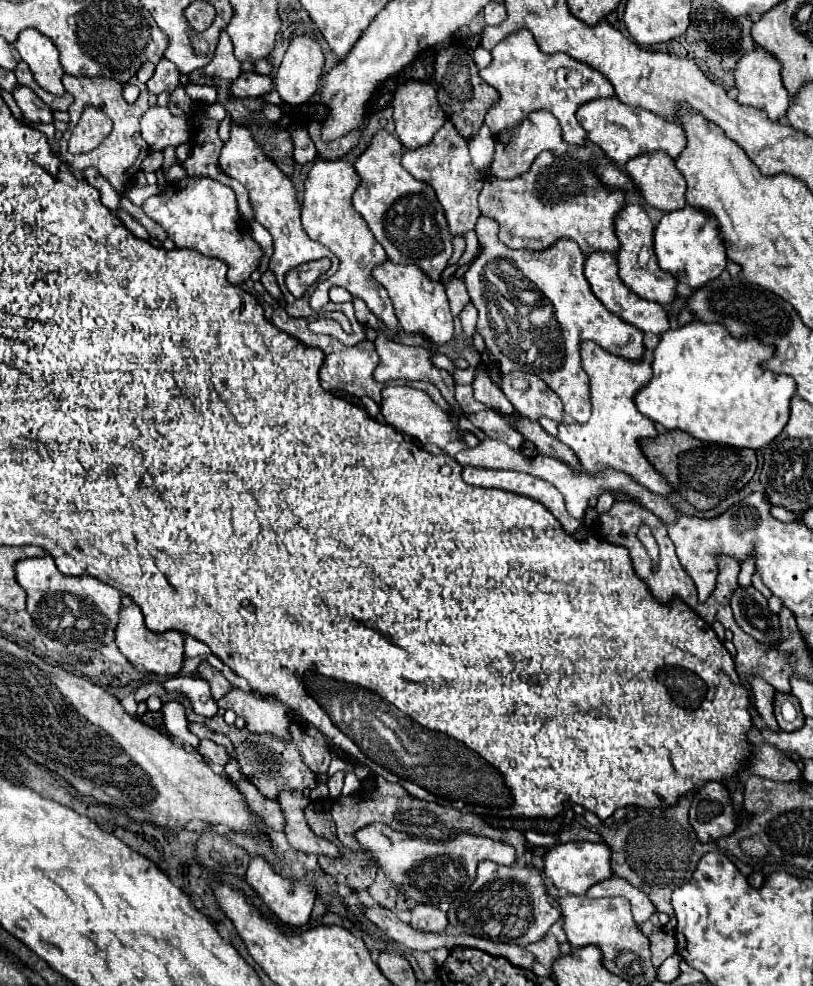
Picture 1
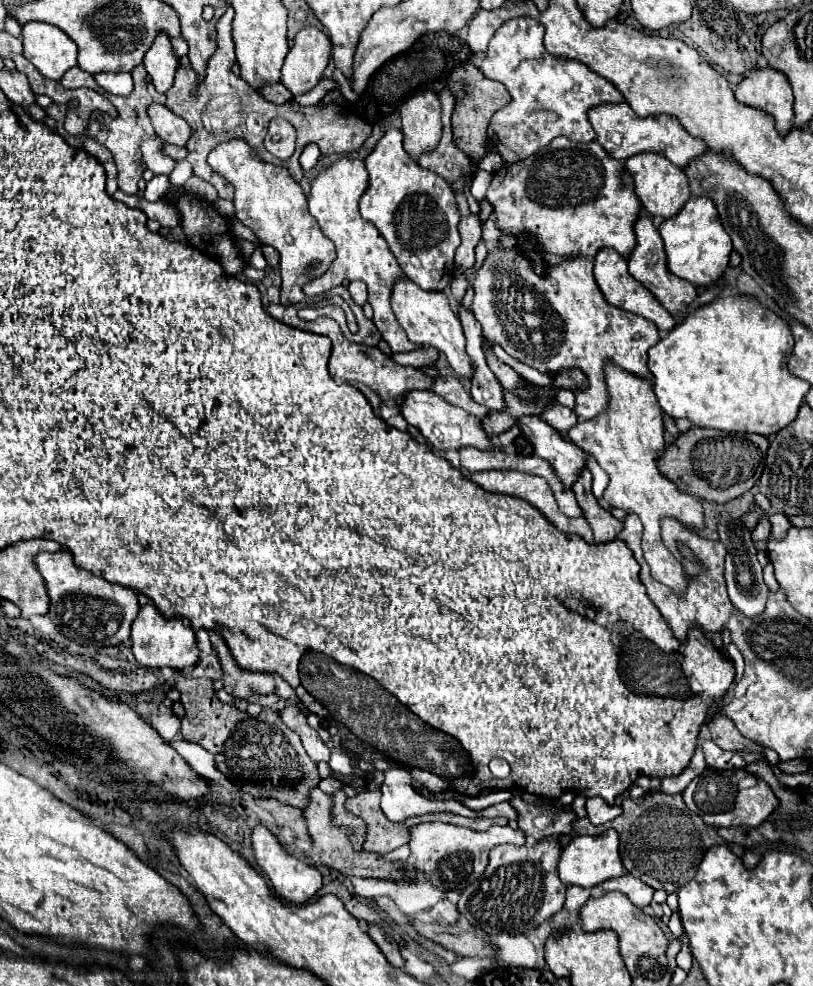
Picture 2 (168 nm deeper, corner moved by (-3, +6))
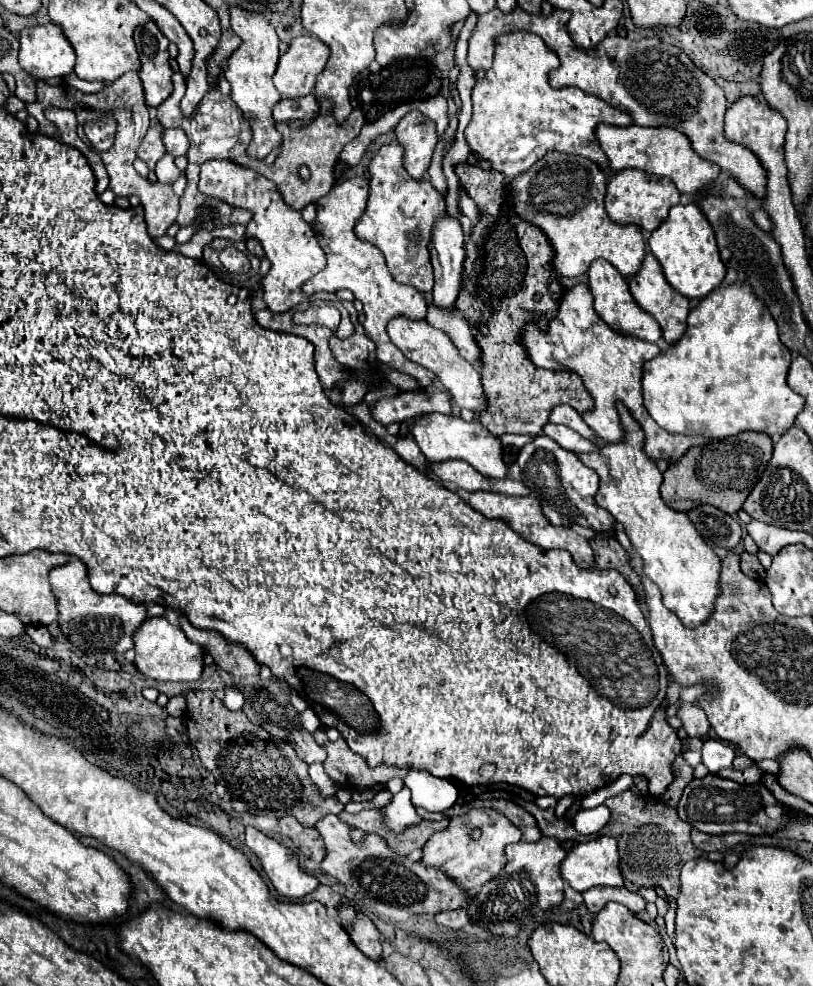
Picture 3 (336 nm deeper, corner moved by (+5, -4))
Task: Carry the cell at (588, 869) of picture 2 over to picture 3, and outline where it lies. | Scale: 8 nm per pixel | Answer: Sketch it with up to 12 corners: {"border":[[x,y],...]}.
{"border":[[617,842],[577,844],[561,878],[577,892],[623,886]]}

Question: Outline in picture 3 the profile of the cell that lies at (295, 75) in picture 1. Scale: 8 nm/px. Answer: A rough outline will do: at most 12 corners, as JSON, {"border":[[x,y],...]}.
{"border":[[297,36],[273,74],[281,98],[313,92],[329,48]]}

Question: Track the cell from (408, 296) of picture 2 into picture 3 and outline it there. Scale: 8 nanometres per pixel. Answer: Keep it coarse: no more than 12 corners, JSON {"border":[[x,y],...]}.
{"border":[[395,316],[391,342],[459,408],[485,410],[479,370],[425,318]]}

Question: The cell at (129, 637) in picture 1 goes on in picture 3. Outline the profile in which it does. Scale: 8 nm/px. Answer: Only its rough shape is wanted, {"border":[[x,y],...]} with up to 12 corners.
{"border":[[167,618],[133,634],[135,668],[163,682],[197,680],[203,652]]}

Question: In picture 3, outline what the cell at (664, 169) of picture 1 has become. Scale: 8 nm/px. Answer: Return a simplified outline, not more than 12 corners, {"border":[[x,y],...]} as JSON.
{"border":[[627,168],[607,182],[615,222],[653,232],[681,192]]}

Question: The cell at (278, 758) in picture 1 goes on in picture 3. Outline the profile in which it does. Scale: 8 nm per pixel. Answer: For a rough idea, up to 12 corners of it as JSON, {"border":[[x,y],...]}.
{"border":[[187,692],[187,738],[249,814],[313,826],[321,798],[289,742],[215,692]]}

